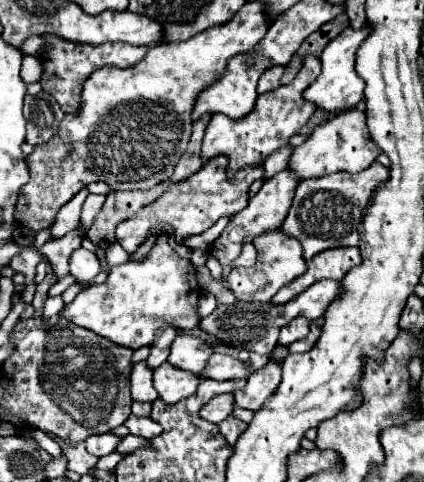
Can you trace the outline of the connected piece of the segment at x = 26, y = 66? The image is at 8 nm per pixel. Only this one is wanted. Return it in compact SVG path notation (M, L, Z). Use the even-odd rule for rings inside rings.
M24 55L24 61L22 61L22 79L24 79L24 83L38 81L42 77L42 73L44 73L42 61L38 57Z

